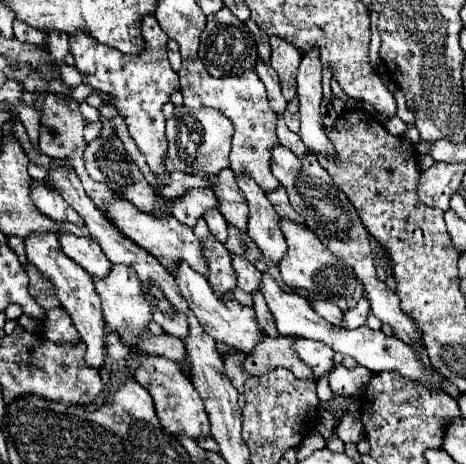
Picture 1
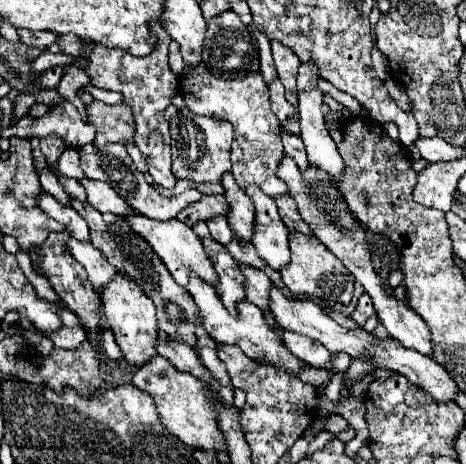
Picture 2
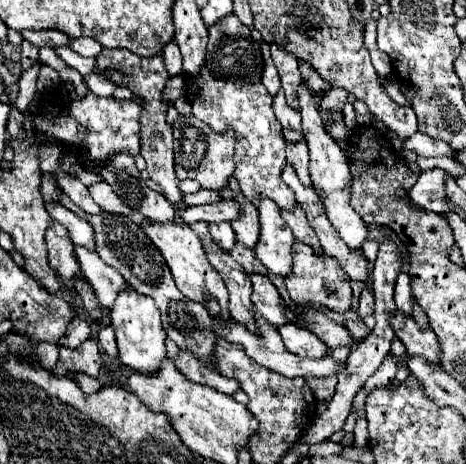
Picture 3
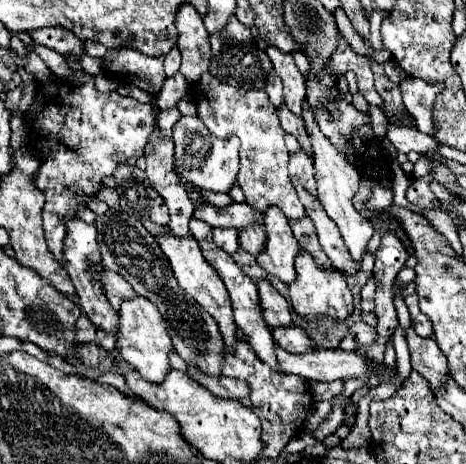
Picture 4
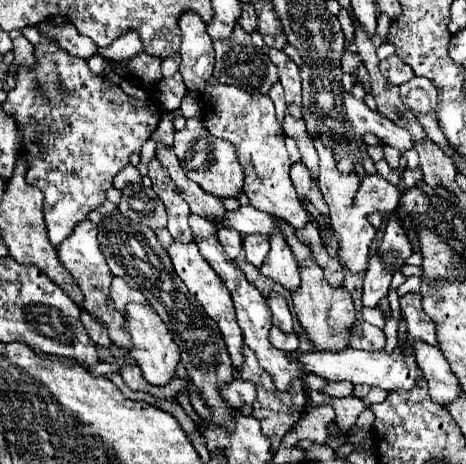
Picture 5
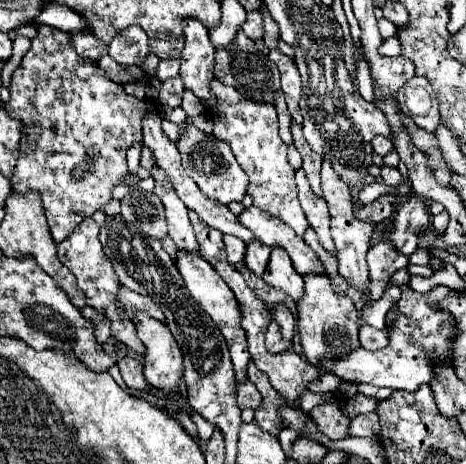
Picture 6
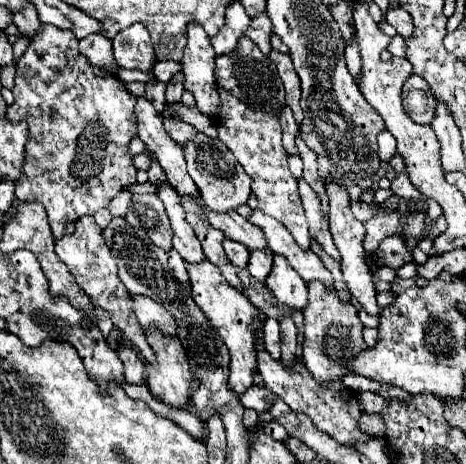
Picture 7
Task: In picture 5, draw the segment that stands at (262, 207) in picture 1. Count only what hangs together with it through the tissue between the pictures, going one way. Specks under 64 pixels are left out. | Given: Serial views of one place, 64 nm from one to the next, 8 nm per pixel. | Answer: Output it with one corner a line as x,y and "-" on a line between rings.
272,236
270,246
268,260
264,260
260,272
290,292
296,292
300,288
300,270
296,268
296,260
292,260
292,252
288,252
288,244
280,236

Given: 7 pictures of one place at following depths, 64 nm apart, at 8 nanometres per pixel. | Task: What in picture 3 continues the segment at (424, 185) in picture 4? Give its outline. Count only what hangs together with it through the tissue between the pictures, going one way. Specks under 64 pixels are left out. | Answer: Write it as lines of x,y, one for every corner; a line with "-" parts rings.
440,168
428,170
420,174
418,182
410,188
408,198
426,210
440,210
442,214
448,212
448,202
444,196
444,176
446,172

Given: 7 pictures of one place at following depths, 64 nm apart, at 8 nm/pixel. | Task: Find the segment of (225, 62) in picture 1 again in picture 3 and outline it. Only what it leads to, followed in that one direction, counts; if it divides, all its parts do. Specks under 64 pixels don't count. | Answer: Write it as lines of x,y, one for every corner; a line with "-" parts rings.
234,14
220,20
220,24
208,28
210,42
208,42
208,56
206,68
212,76
220,80
228,80
232,84
260,84
260,76
264,72
264,58
262,58
262,36
252,28
240,24

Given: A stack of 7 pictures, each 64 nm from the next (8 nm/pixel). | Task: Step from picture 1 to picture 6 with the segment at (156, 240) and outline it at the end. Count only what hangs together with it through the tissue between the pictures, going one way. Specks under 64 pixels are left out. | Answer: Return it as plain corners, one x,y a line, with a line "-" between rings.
178,252
176,254
176,266
178,266
178,270
180,270
180,274
182,274
184,282
186,282
186,288
190,290
190,296
214,320
214,324
218,326
218,330
226,338
226,344
228,344
230,356
232,356
232,364
234,364
234,372
236,372
236,384
248,382
246,370
248,370
248,364
250,364
252,356
248,352
248,342
246,342
246,334
244,334
244,328
242,328
242,308
240,308
240,302
232,294
228,284
220,278
216,268
212,268
212,264
208,264
202,256
188,256
184,252

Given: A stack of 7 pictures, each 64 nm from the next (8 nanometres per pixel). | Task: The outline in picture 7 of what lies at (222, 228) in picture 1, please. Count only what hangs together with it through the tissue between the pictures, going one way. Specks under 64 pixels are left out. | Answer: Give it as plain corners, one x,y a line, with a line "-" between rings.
224,240
224,252
226,252
228,260
230,260
236,268
246,268
246,266
248,266
250,252
248,252
248,248
244,248
242,244
236,244
234,240

